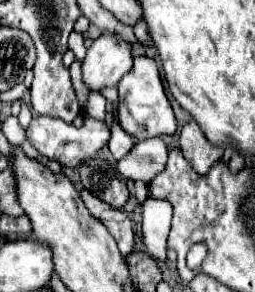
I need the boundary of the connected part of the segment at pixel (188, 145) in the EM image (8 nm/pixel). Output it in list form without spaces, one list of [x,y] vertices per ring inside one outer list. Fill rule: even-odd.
[[[189,121],[181,129],[179,147],[183,157],[199,175],[207,175],[209,169],[223,157],[223,147],[211,145],[195,121]]]

